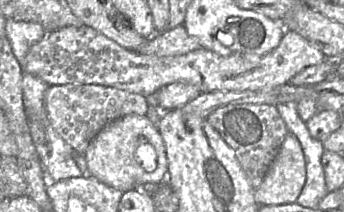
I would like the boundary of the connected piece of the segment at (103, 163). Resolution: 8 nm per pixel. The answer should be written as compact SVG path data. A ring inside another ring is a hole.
M126 115L107 124L84 152L88 171L102 183L123 193L144 185L158 185L167 178L167 157L163 140L146 116Z

